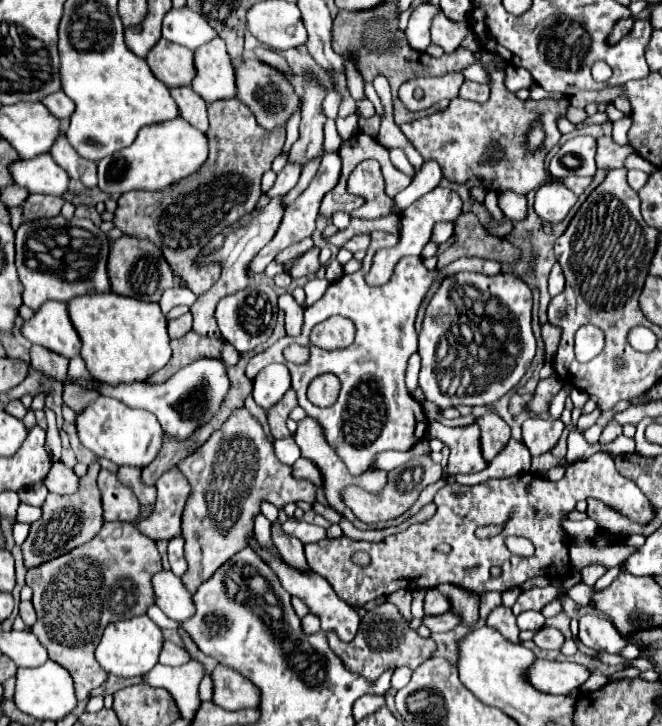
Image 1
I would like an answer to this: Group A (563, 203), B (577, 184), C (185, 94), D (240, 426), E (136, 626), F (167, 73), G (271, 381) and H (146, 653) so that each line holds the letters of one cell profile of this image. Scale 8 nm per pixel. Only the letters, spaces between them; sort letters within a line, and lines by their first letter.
A
B
C
D
E H
F
G

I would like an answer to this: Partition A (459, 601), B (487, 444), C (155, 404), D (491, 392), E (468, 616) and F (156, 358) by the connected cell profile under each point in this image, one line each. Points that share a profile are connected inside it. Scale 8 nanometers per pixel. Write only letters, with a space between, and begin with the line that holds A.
A E
B
C
D
F

